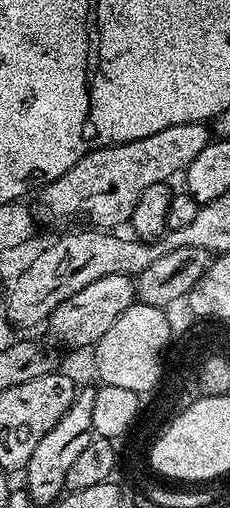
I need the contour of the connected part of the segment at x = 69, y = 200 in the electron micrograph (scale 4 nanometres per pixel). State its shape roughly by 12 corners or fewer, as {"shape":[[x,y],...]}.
{"shape":[[203,122],[92,150],[43,187],[56,210],[127,223],[150,184],[187,170]]}

